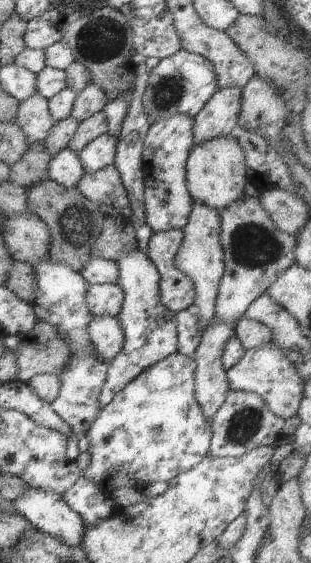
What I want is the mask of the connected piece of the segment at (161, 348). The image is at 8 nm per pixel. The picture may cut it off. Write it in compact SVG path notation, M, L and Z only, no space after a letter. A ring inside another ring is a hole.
M139 248L129 249L122 252L116 264L118 267L118 280L116 284L121 288L124 295L121 313L117 318L124 333L125 343L119 355L115 356L115 359L111 360L111 362L107 362L108 376L98 399L99 409L103 409L109 404L128 383L135 380L147 367L154 366L167 358L167 356L176 353L178 344L174 314L162 304L160 289L158 288L160 274L149 256Z

